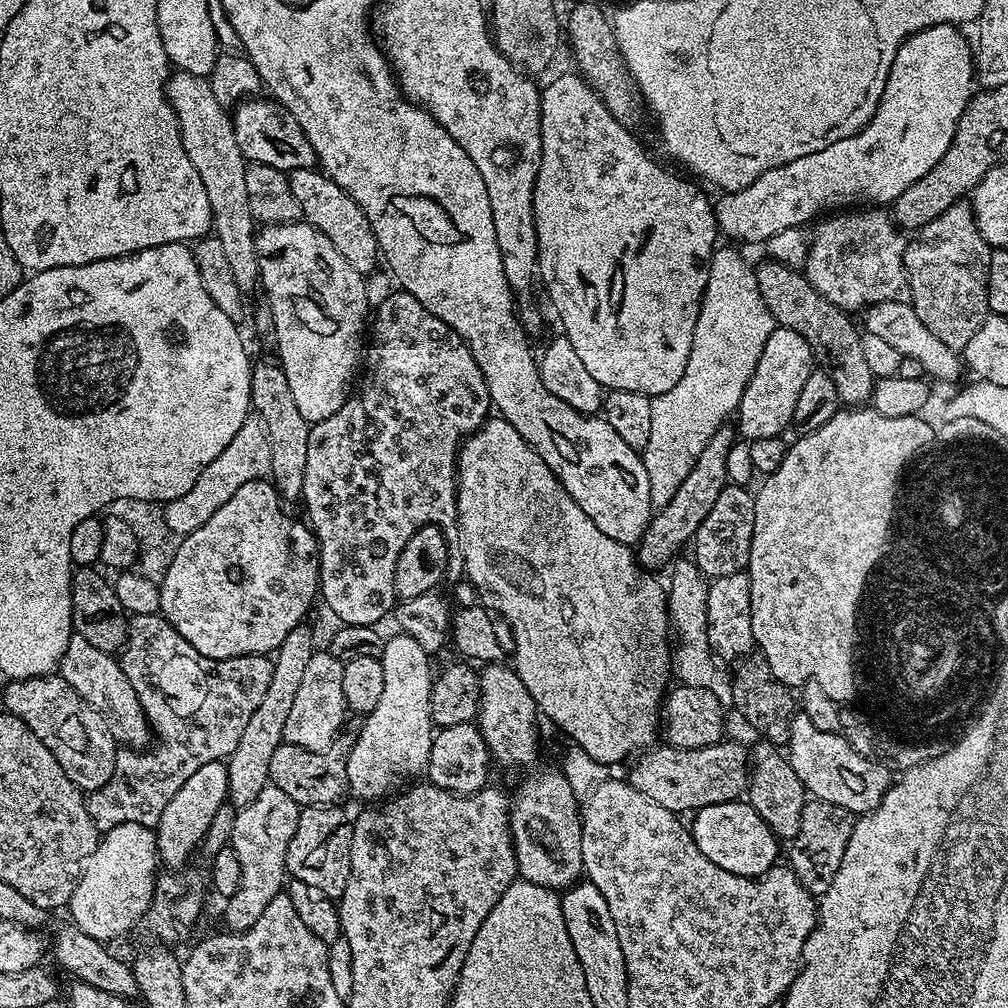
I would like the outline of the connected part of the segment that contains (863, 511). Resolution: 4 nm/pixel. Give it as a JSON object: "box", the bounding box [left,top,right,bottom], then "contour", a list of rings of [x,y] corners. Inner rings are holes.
{"box":[746,406,934,700],"contour":[[[852,406],[841,410],[813,432],[803,433],[800,440],[791,441],[786,458],[782,458],[782,466],[774,470],[774,474],[763,477],[760,489],[754,495],[754,538],[750,542],[750,558],[746,569],[750,578],[750,614],[754,630],[754,644],[759,655],[770,662],[770,670],[774,670],[774,678],[778,678],[789,688],[796,690],[809,680],[818,682],[830,698],[837,700],[840,696],[848,696],[852,692],[852,675],[848,665],[848,652],[852,652],[852,612],[856,612],[856,596],[860,596],[860,584],[864,584],[864,572],[872,568],[872,560],[880,556],[880,548],[884,548],[884,532],[888,532],[888,512],[892,512],[892,484],[896,484],[896,472],[900,472],[900,464],[908,460],[908,456],[924,444],[934,433],[934,428],[922,420],[919,415],[890,418],[875,411],[872,406]]]}

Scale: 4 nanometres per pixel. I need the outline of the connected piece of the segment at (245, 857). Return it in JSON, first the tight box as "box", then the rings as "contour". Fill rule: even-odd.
{"box":[224,786,301,932],"contour":[[[271,786],[264,788],[250,806],[239,809],[235,813],[236,821],[232,824],[232,840],[230,846],[234,854],[238,854],[238,866],[242,868],[242,880],[233,896],[227,897],[224,908],[224,920],[227,931],[245,932],[258,922],[262,910],[266,910],[270,898],[281,892],[286,884],[286,850],[290,846],[290,838],[294,838],[294,830],[298,830],[298,818],[301,805]]]}

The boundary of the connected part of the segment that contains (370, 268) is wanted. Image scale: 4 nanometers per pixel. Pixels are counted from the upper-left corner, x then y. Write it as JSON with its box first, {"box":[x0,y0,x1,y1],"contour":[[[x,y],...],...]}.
{"box":[288,167,378,278],"contour":[[[315,167],[289,172],[288,181],[290,194],[294,194],[294,202],[298,202],[301,217],[314,225],[326,238],[330,238],[330,242],[334,242],[334,250],[338,250],[338,254],[342,254],[342,258],[350,262],[350,267],[358,270],[358,274],[365,278],[377,271],[378,249],[374,230],[358,202],[354,202],[354,198],[347,196],[329,176]]]}

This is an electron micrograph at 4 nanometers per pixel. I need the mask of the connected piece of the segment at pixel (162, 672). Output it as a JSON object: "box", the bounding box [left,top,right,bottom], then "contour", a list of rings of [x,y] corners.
{"box":[86,614,272,830],"contour":[[[157,614],[132,616],[128,621],[128,640],[122,649],[122,667],[130,686],[134,686],[134,694],[138,694],[140,709],[154,729],[154,736],[160,741],[147,750],[121,747],[116,754],[114,774],[110,774],[110,782],[97,792],[87,793],[86,803],[90,818],[97,829],[107,830],[120,823],[140,823],[151,829],[162,818],[162,810],[166,810],[170,798],[178,794],[179,788],[186,783],[190,774],[195,774],[206,762],[224,760],[232,755],[234,746],[242,738],[242,730],[246,730],[246,722],[250,722],[250,714],[258,710],[258,702],[266,695],[266,686],[270,686],[272,677],[272,660],[267,655],[235,656],[225,660],[206,658],[174,630],[170,621]]]}

